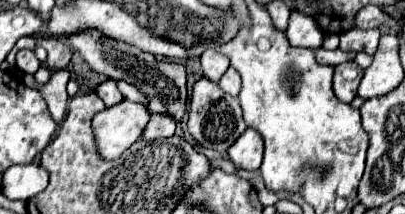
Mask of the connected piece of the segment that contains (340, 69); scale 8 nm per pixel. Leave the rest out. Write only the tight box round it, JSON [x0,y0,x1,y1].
[334,61,364,103]

